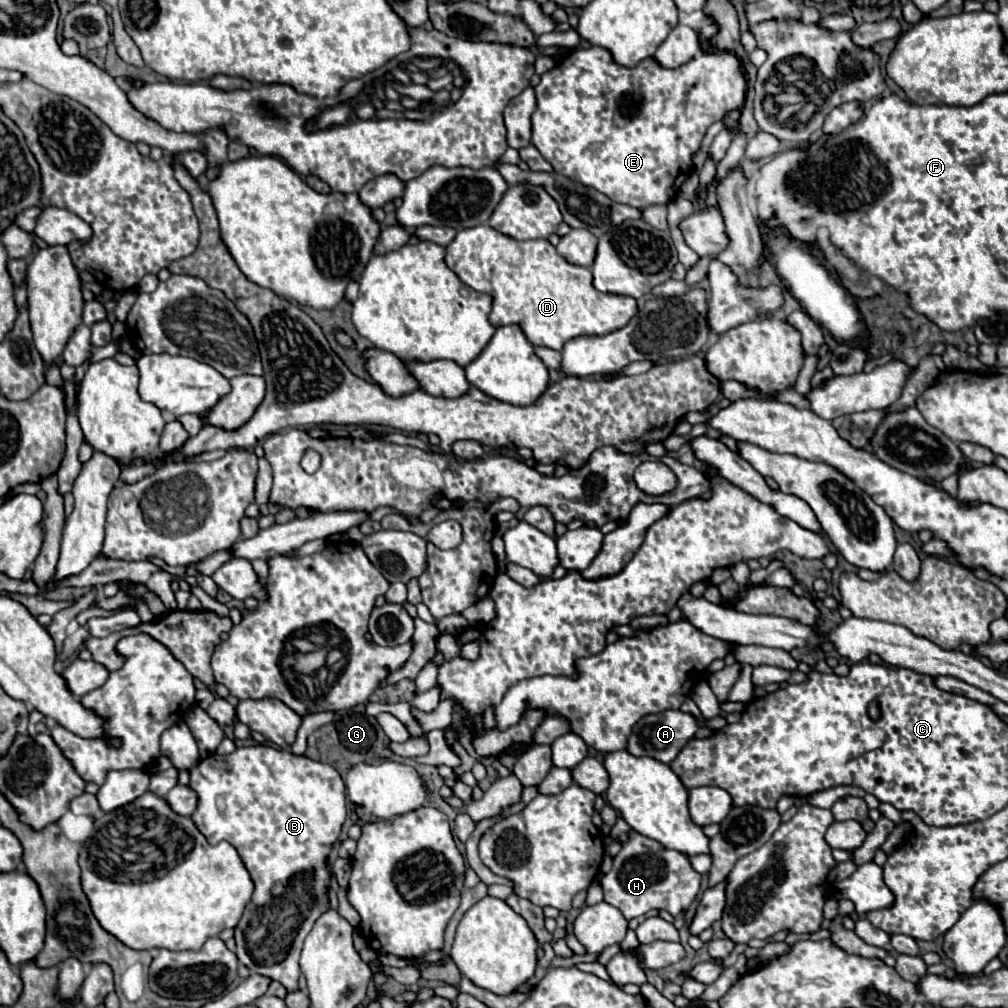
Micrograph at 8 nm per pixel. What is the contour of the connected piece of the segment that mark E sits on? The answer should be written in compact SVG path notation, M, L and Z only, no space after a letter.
M590 46L590 48L578 48L578 50L562 56L560 62L552 70L542 74L542 80L536 86L536 98L538 98L538 108L532 114L532 142L540 150L540 154L552 164L554 172L564 174L570 180L580 182L584 186L590 186L590 188L606 194L614 202L628 204L628 206L634 206L634 208L640 210L640 208L646 208L646 206L652 206L652 204L668 204L668 200L672 200L672 196L676 196L676 190L678 190L682 178L686 178L692 170L692 156L700 150L700 144L704 140L704 134L706 134L708 126L722 120L730 110L736 110L744 104L746 76L744 76L740 60L730 52L710 52L710 54L692 58L684 66L678 66L678 68L670 70L670 68L658 66L658 62L654 62L654 58L644 58L634 68L618 66L614 62L610 50L606 50L602 46Z

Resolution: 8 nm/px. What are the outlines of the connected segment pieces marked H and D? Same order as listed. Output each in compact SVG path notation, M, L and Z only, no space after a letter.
M636 830L628 832L628 842L622 844L622 850L614 856L612 870L600 880L604 888L604 900L616 906L624 918L636 918L648 910L668 910L672 916L684 912L700 890L700 874L694 872L690 860L676 850L666 850L660 842L638 834Z
M488 224L460 230L456 234L454 242L450 246L446 246L446 264L466 286L470 286L478 292L490 294L494 298L492 312L490 312L490 324L494 324L494 326L516 324L522 328L524 336L534 346L548 346L552 350L562 350L564 342L570 338L604 336L614 330L620 330L638 312L638 304L634 298L598 292L592 286L590 268L566 262L548 240L540 238L540 240L518 242L510 236L496 232Z

